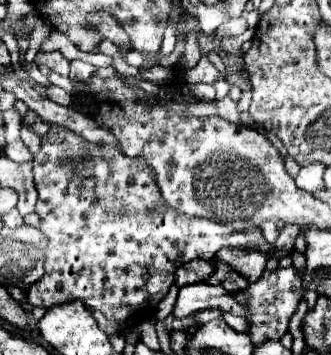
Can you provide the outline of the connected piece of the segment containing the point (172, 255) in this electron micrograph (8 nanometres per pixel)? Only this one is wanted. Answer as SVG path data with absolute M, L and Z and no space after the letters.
M52 128L42 136L42 146L34 156L34 182L38 190L36 214L40 216L40 230L48 238L48 250L44 264L46 274L40 282L28 288L28 302L32 306L50 308L82 300L106 334L124 336L132 330L130 324L154 316L158 302L172 286L172 270L178 270L184 262L212 260L216 252L226 246L256 248L274 256L274 246L264 240L260 228L234 230L228 224L174 210L160 196L156 174L144 158L128 158L112 146L96 146L66 128Z

